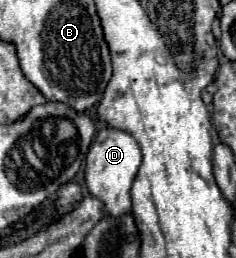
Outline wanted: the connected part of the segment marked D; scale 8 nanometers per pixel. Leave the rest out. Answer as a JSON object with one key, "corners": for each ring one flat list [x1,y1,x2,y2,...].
{"corners":[[106,127,96,135,96,141,90,145,90,151,86,157,84,179,86,179,86,187,90,195,102,201,104,215,120,217,120,213,130,211,130,187,138,173,140,163,142,163,140,147,130,133]]}

